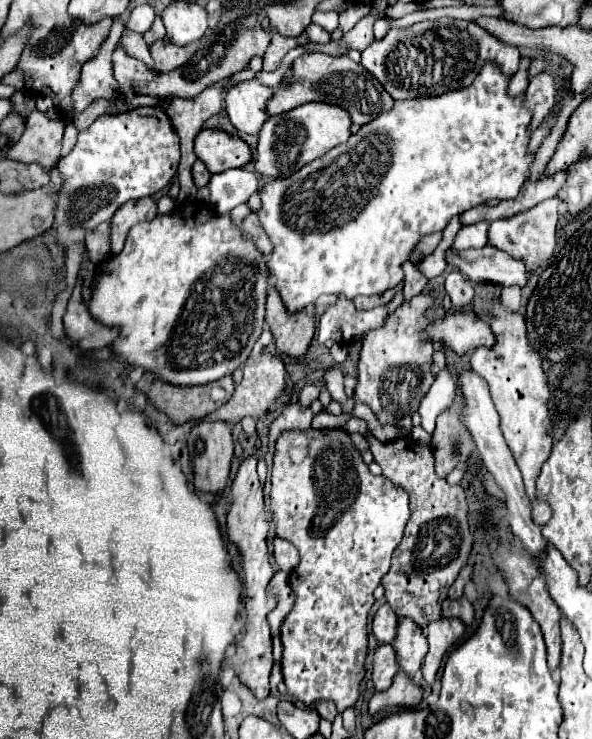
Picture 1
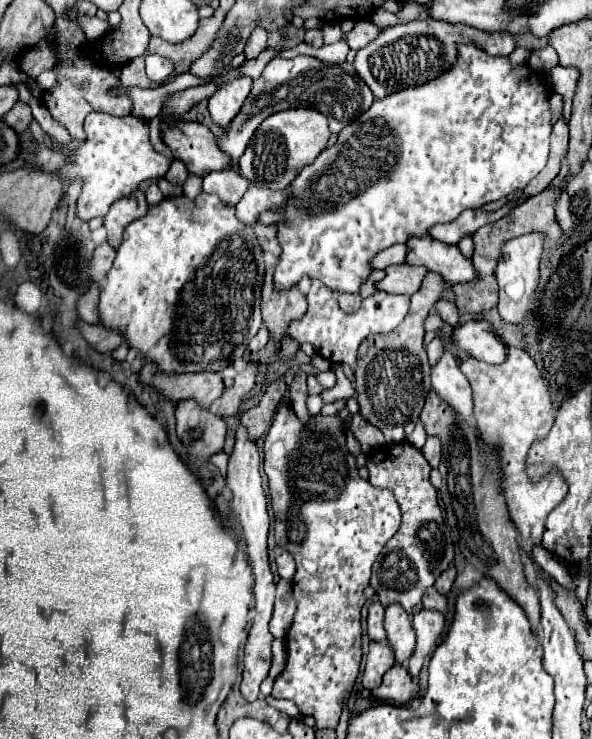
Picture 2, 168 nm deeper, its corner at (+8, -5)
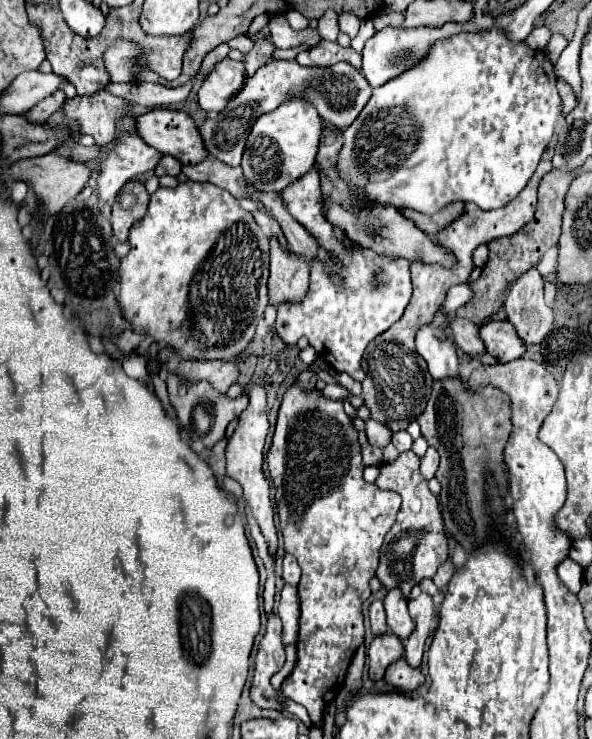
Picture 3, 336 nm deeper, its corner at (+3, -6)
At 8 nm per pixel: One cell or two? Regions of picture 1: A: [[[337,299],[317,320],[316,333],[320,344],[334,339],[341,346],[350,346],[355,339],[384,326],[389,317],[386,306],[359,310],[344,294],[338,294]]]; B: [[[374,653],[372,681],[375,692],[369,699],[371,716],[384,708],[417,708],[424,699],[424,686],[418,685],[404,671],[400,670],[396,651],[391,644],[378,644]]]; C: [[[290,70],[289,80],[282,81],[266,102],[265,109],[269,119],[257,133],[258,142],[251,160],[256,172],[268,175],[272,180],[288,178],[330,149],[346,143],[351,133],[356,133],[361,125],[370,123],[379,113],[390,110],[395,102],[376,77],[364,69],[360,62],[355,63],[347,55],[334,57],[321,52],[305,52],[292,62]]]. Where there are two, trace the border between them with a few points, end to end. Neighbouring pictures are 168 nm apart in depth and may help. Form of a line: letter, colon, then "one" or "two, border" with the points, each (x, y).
A: one
B: two, border (399, 670), (393, 675), (391, 683), (384, 690), (375, 692)
C: two, border (269, 118), (305, 102), (326, 102), (341, 107), (349, 115), (351, 132)

